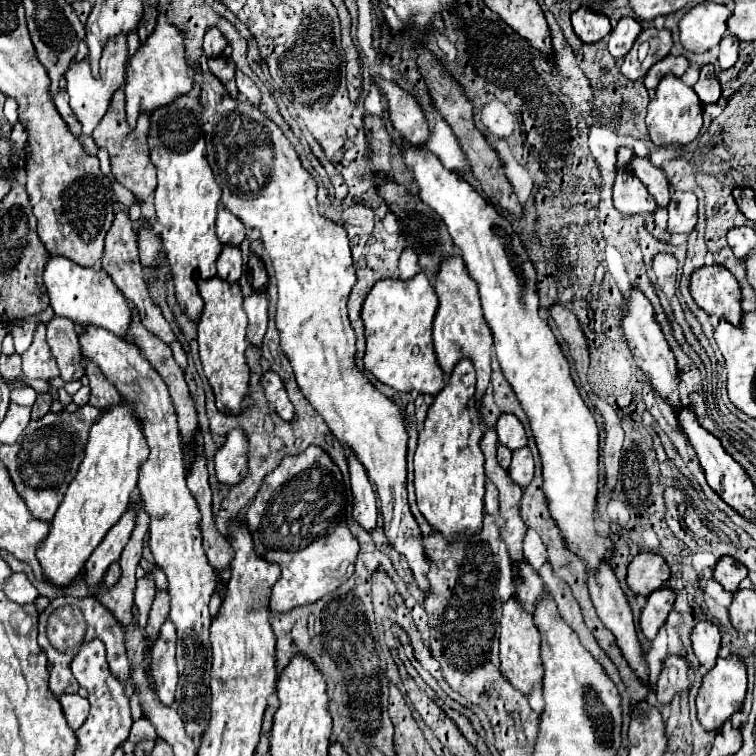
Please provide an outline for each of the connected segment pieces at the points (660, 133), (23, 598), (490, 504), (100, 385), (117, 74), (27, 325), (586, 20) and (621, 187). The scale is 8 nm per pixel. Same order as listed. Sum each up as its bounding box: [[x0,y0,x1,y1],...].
[[646,73,702,147],[4,573,38,605],[484,481,498,513],[84,359,120,407],[66,41,128,135],[9,320,38,354],[572,7,610,43],[614,147,656,215]]

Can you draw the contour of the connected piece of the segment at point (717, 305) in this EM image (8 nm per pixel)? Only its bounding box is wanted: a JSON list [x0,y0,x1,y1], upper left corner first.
[690,265,742,325]

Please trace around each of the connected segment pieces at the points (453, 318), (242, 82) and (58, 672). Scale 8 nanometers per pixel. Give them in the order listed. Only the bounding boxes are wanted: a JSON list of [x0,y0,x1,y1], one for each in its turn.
[[434,255,492,403],[236,71,260,105],[46,647,78,697]]

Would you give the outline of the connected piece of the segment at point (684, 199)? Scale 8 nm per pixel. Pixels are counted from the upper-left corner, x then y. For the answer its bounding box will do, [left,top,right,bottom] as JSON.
[668,189,698,233]

